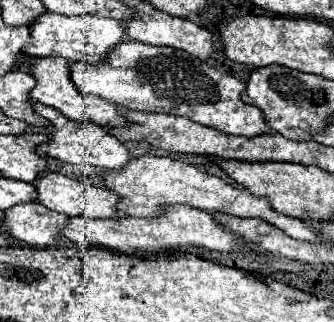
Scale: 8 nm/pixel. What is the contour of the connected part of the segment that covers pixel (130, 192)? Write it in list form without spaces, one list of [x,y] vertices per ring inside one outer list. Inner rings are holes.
[[[150,155],[134,157],[130,161],[130,165],[124,165],[122,169],[106,171],[102,175],[102,181],[104,181],[106,189],[110,189],[118,195],[118,199],[120,199],[118,211],[122,211],[124,215],[156,217],[162,207],[182,203],[182,205],[190,205],[196,209],[220,211],[220,213],[236,215],[236,217],[260,217],[266,223],[276,225],[278,229],[282,229],[286,235],[290,235],[294,239],[318,241],[318,233],[312,225],[308,225],[300,219],[294,219],[294,217],[274,213],[274,209],[270,209],[270,203],[266,199],[252,197],[252,193],[246,193],[246,189],[242,189],[240,185],[228,185],[220,177],[202,173],[196,167],[176,161],[176,159],[170,159],[170,157],[150,157]]]

